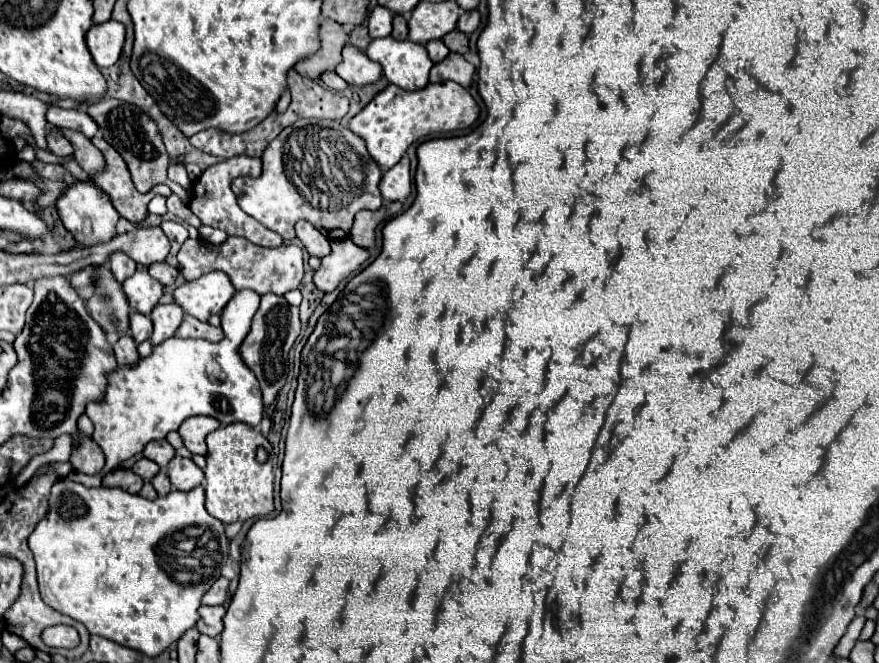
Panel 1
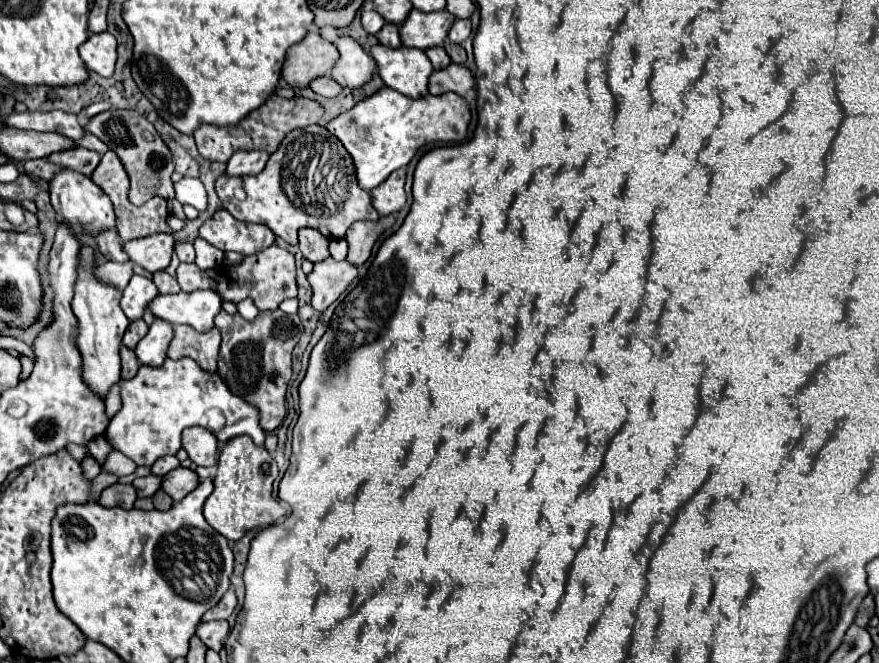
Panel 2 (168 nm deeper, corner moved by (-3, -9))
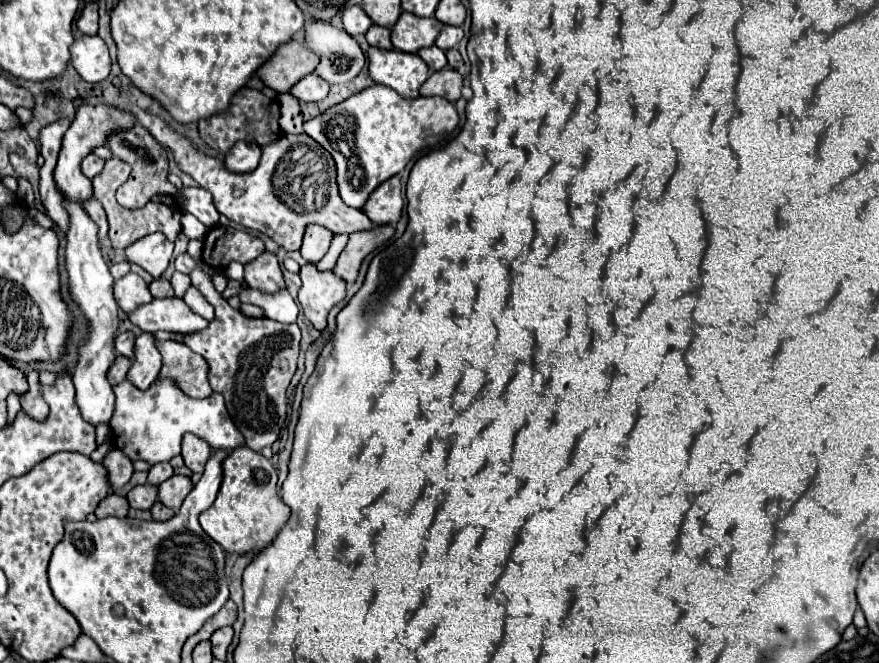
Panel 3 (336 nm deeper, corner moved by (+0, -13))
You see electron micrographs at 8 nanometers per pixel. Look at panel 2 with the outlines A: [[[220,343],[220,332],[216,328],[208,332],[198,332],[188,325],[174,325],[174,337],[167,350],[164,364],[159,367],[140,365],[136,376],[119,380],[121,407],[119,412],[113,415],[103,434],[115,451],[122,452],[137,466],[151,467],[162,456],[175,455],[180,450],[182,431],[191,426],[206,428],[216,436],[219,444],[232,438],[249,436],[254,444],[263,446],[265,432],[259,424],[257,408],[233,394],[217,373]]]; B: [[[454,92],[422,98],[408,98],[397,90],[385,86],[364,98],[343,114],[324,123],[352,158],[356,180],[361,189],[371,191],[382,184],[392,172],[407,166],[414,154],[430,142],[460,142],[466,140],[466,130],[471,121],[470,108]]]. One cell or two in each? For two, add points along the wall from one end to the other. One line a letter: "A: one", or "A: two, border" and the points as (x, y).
A: two, border (167, 357), (179, 359), (187, 356), (206, 371), (216, 373)
B: one

